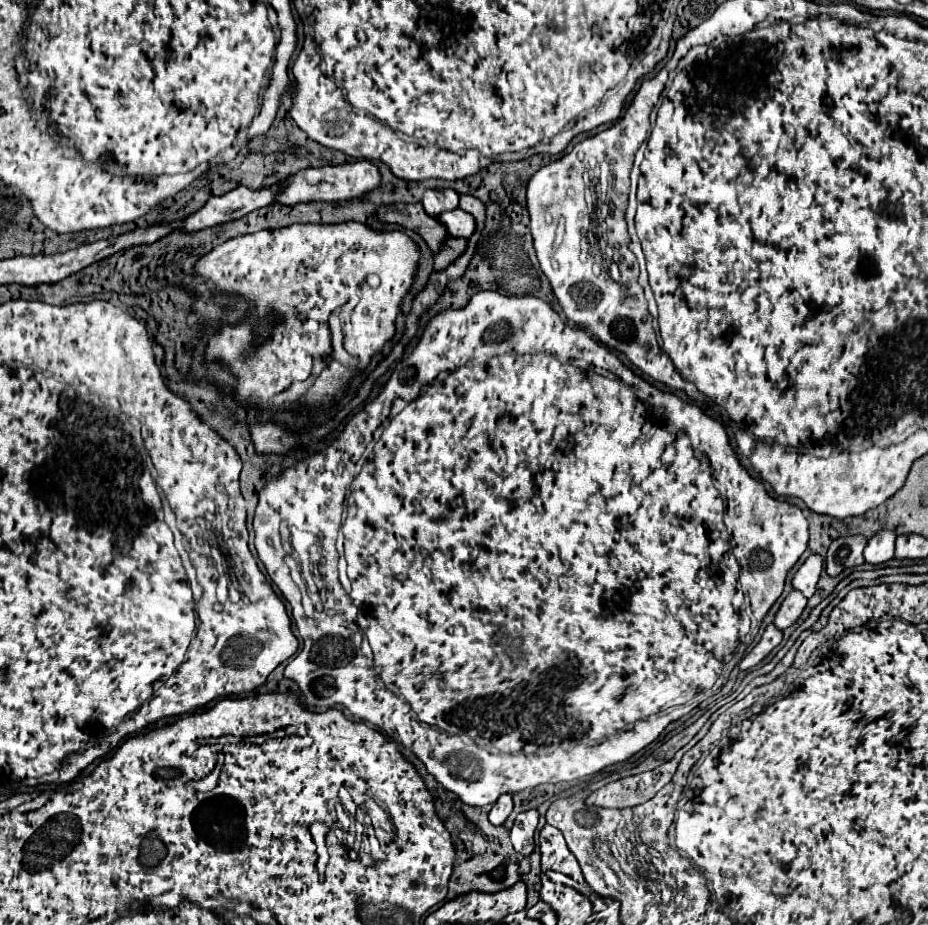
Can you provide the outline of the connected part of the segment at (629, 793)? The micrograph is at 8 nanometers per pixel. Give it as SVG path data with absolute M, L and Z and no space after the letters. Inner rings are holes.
M679 750L675 758L663 762L659 768L637 774L637 776L627 776L617 782L611 782L599 790L595 790L585 804L587 806L601 806L601 808L627 808L627 806L637 806L647 800L651 800L675 774L677 764L681 760L681 754L685 750Z

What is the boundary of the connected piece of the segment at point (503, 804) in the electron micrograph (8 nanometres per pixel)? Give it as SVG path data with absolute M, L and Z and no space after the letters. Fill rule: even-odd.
M505 794L493 804L493 808L489 812L489 822L495 826L501 826L507 820L507 816L511 814L511 810L513 810L513 798L509 794Z

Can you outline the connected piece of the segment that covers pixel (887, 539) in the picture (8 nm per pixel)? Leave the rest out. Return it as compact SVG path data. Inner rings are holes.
M885 528L885 530L879 530L865 546L865 562L871 562L871 564L883 564L887 560L893 558L895 554L895 538L897 534L893 534L893 530Z

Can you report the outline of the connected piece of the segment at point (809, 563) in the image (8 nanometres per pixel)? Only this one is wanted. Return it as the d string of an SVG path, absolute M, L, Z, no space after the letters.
M811 554L805 564L797 570L797 574L793 576L793 588L801 590L807 598L813 596L815 592L815 586L817 586L817 580L819 580L819 574L823 570L823 556L821 554Z

